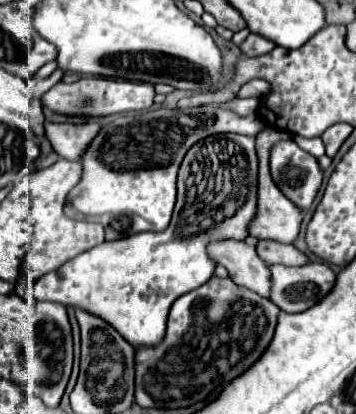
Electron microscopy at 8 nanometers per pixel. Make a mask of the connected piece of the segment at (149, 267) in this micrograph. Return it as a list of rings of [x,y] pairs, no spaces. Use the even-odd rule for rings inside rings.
[[[227,133],[227,143],[223,141],[223,135],[217,135],[219,149],[209,145],[207,141],[201,141],[189,153],[185,155],[179,179],[177,179],[177,209],[173,213],[173,219],[169,227],[163,233],[139,233],[131,235],[119,241],[105,241],[89,251],[83,251],[81,255],[73,257],[71,261],[63,263],[57,271],[51,271],[43,275],[35,283],[35,299],[37,301],[57,301],[71,307],[87,309],[89,313],[97,313],[109,325],[113,325],[135,349],[141,347],[157,347],[167,329],[167,315],[171,309],[171,303],[185,295],[187,291],[197,289],[199,285],[207,283],[215,275],[217,263],[211,261],[207,247],[215,241],[235,239],[245,241],[249,237],[251,221],[257,215],[257,153],[255,153],[255,137],[247,135],[233,135]],[[205,151],[217,151],[217,167],[219,173],[213,171],[211,157],[205,155]]]

